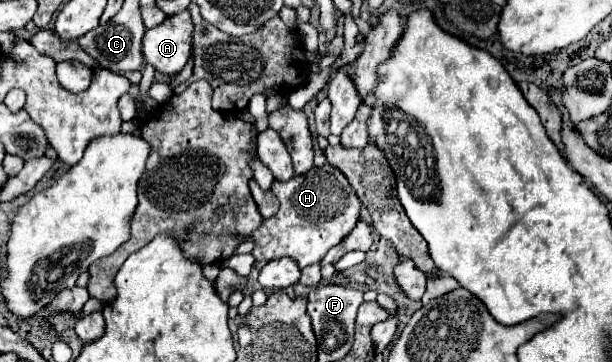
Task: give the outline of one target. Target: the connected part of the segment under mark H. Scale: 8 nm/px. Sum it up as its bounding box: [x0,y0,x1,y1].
[248,163,360,269]

